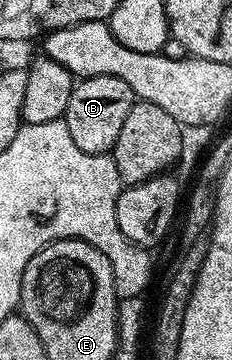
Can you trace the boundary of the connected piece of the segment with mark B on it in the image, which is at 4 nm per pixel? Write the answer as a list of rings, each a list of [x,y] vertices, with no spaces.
[[[119,76],[80,79],[71,92],[71,100],[67,100],[63,119],[67,124],[67,132],[71,132],[71,140],[75,140],[75,145],[88,154],[109,154],[115,140],[119,140],[119,132],[123,132],[123,123],[127,120],[127,112],[131,112],[134,101],[131,88],[127,88]]]

